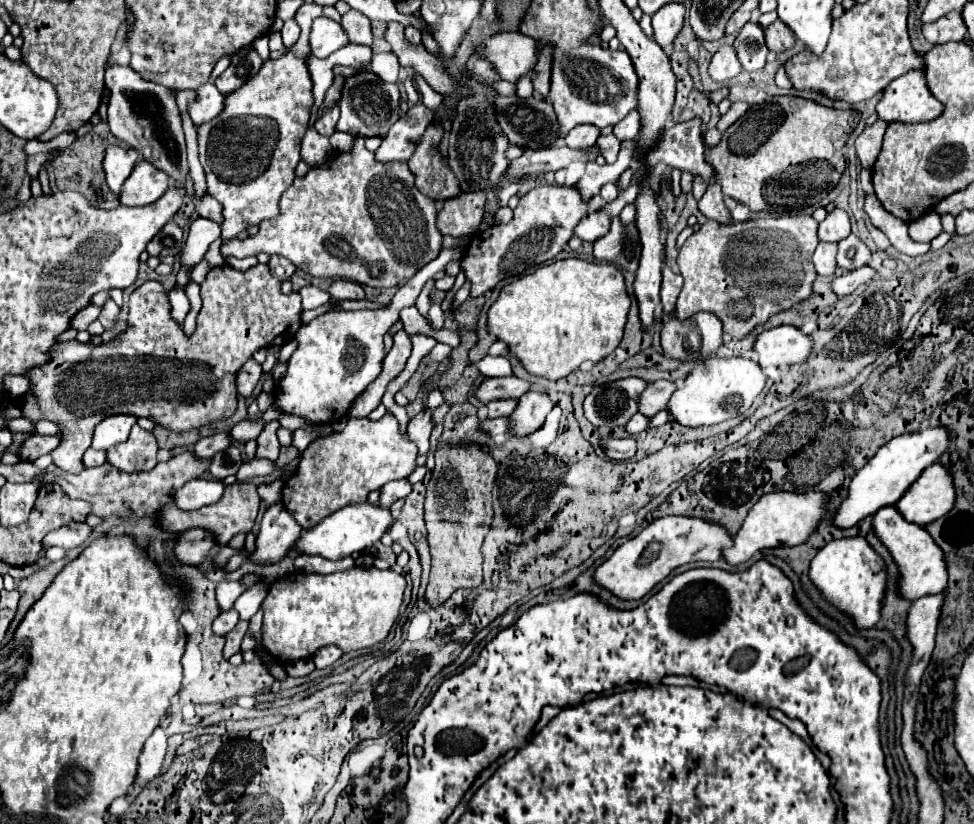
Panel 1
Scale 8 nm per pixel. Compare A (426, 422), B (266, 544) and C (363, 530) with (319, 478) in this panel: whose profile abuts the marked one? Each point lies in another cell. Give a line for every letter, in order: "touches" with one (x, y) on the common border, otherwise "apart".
A: touches (413, 443)
B: touches (291, 515)
C: touches (333, 512)

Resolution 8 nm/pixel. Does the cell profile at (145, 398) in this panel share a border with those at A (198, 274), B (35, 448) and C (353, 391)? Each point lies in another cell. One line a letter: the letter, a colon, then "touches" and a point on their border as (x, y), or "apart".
A: touches (206, 276)
B: touches (58, 445)
C: touches (297, 330)

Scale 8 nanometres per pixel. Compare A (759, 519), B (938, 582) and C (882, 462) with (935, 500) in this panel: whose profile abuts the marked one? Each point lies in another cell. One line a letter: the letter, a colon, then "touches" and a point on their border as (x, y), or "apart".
A: apart
B: touches (906, 519)
C: touches (912, 481)

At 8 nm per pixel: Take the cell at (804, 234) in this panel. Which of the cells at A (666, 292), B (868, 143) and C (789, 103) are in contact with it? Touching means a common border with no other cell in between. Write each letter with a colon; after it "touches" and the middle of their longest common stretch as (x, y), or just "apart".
A: touches (679, 293)
B: apart
C: touches (784, 214)

